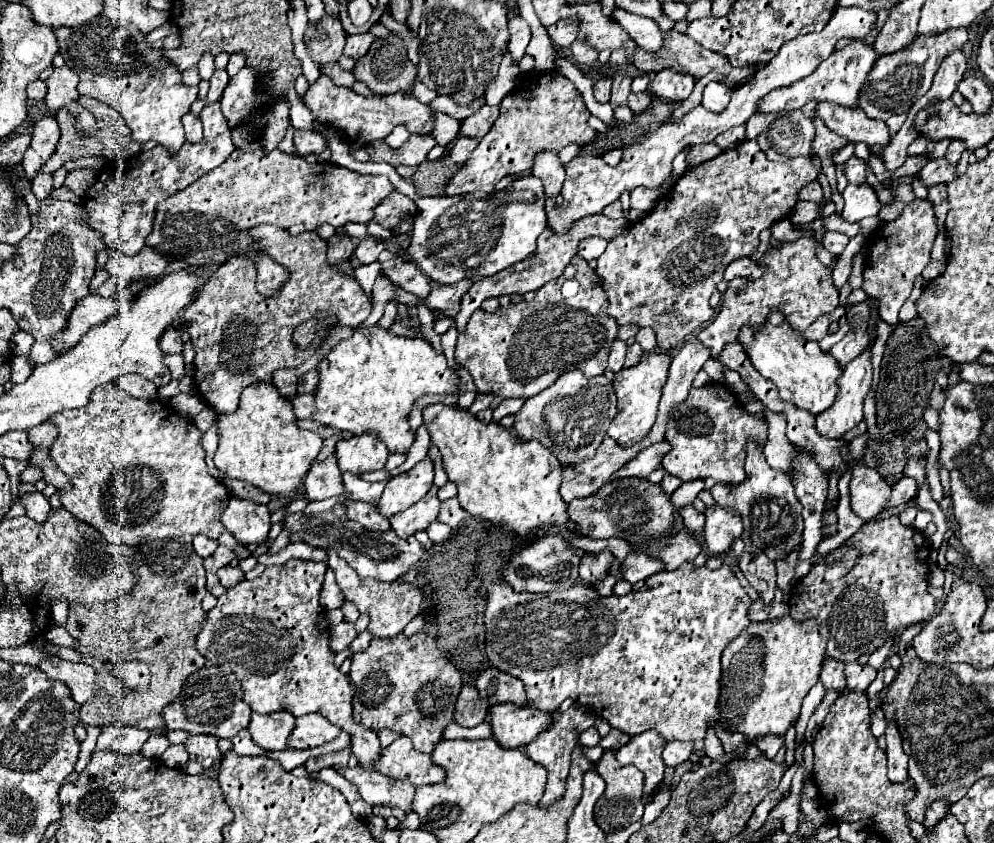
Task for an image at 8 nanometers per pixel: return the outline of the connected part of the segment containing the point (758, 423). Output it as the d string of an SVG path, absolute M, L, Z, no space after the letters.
M711 382L703 388L691 388L689 396L669 412L665 440L671 444L671 452L663 458L661 466L683 482L713 478L715 482L739 484L745 480L743 462L749 436L765 444L767 424L759 416L747 414L725 384Z

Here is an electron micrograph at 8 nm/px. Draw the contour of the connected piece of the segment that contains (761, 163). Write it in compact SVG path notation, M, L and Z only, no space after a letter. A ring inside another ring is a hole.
M745 140L735 150L727 150L715 160L687 168L677 184L657 202L655 210L643 220L629 224L625 232L611 240L607 250L601 254L595 274L607 294L607 316L615 318L619 326L649 326L655 330L661 350L675 350L683 340L687 340L687 336L713 320L715 312L709 306L709 298L723 280L723 272L729 262L741 256L751 256L759 246L761 230L771 228L777 220L789 216L797 202L797 192L813 180L817 180L817 168L809 156L771 162L755 140Z

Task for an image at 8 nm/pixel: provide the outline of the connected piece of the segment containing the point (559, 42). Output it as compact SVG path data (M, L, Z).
M563 18L563 20L559 20L557 24L549 26L547 32L549 32L549 38L551 38L551 42L553 42L555 46L567 48L567 46L571 46L571 44L577 40L577 34L579 34L579 20Z

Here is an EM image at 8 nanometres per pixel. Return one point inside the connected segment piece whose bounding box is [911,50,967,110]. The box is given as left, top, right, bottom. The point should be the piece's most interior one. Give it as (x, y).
(951, 72)

